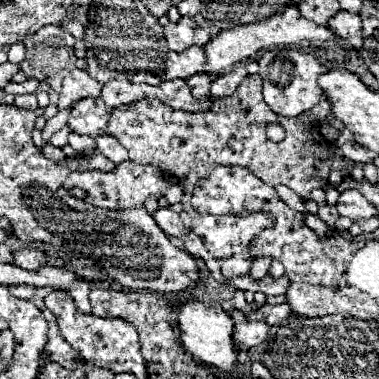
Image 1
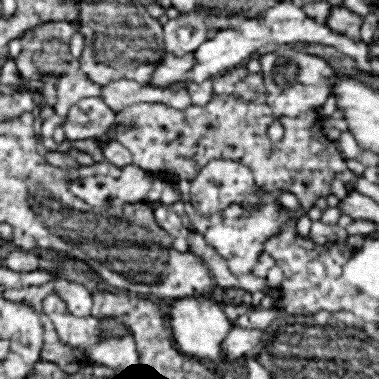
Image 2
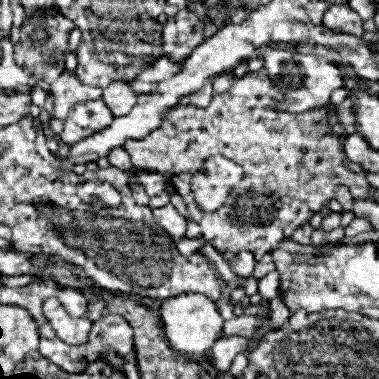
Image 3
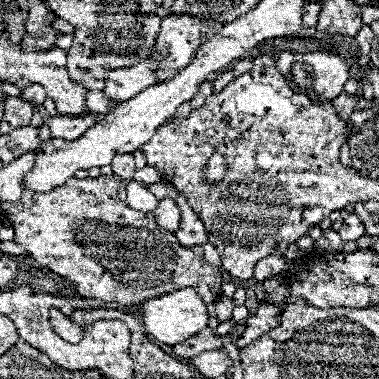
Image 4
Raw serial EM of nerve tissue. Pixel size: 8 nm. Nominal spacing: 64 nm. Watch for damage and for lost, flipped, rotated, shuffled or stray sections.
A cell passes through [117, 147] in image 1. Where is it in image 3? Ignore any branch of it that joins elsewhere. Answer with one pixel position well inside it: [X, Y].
[118, 158]

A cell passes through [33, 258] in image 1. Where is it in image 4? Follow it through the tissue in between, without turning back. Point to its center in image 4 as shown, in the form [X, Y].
[2, 271]

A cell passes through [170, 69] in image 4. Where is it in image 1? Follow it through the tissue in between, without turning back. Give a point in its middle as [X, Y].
[191, 31]

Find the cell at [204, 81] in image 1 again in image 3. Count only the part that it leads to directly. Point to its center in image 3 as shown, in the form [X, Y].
[202, 99]

